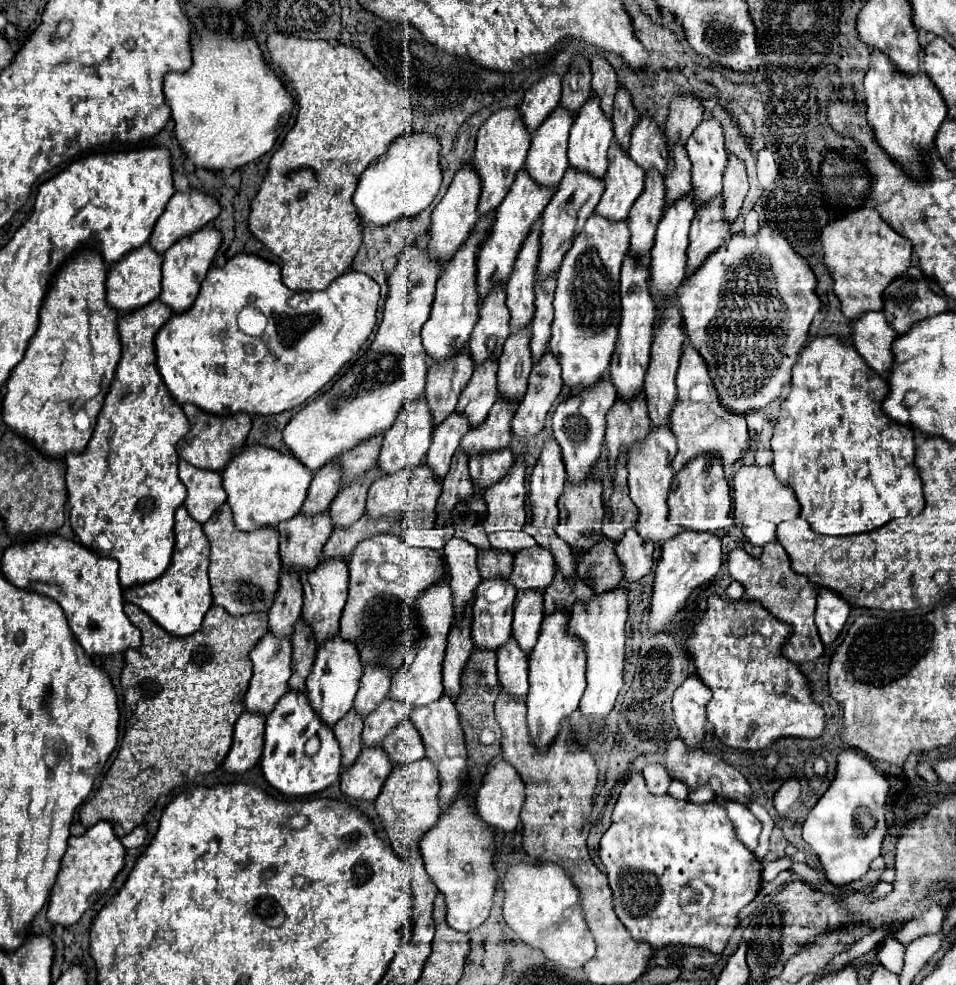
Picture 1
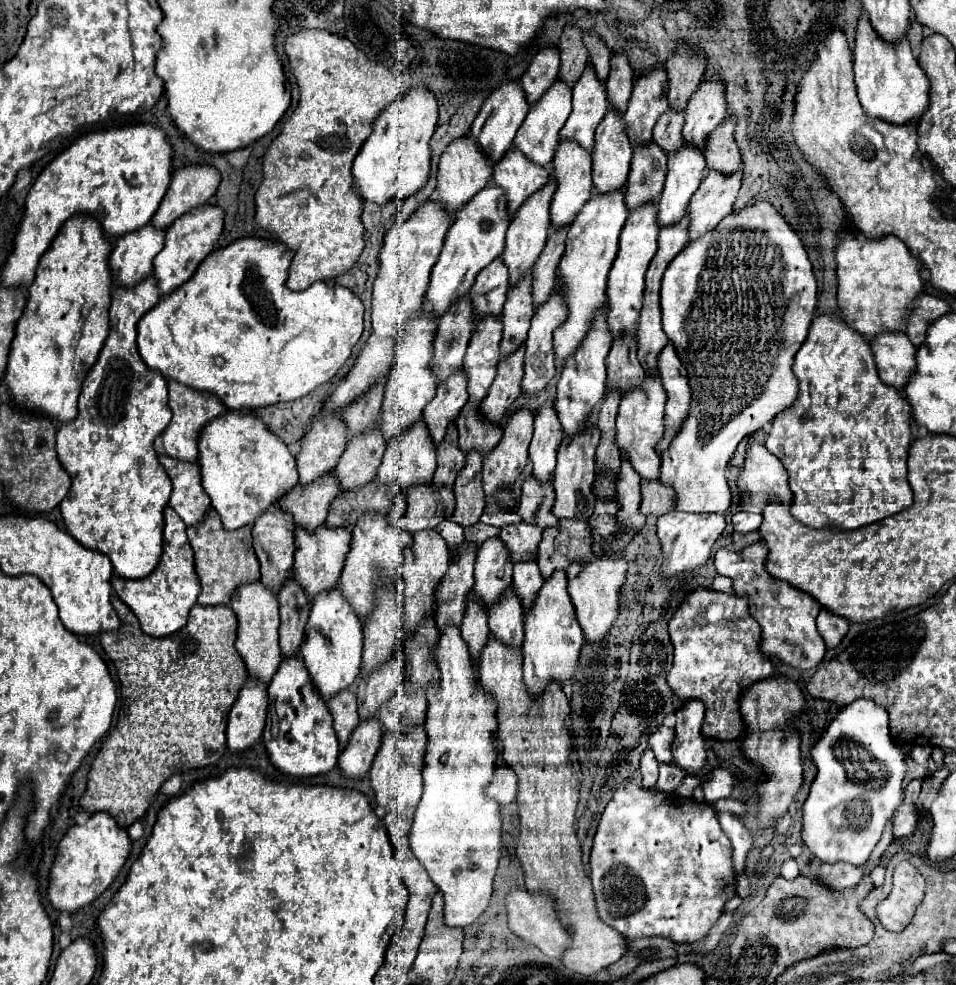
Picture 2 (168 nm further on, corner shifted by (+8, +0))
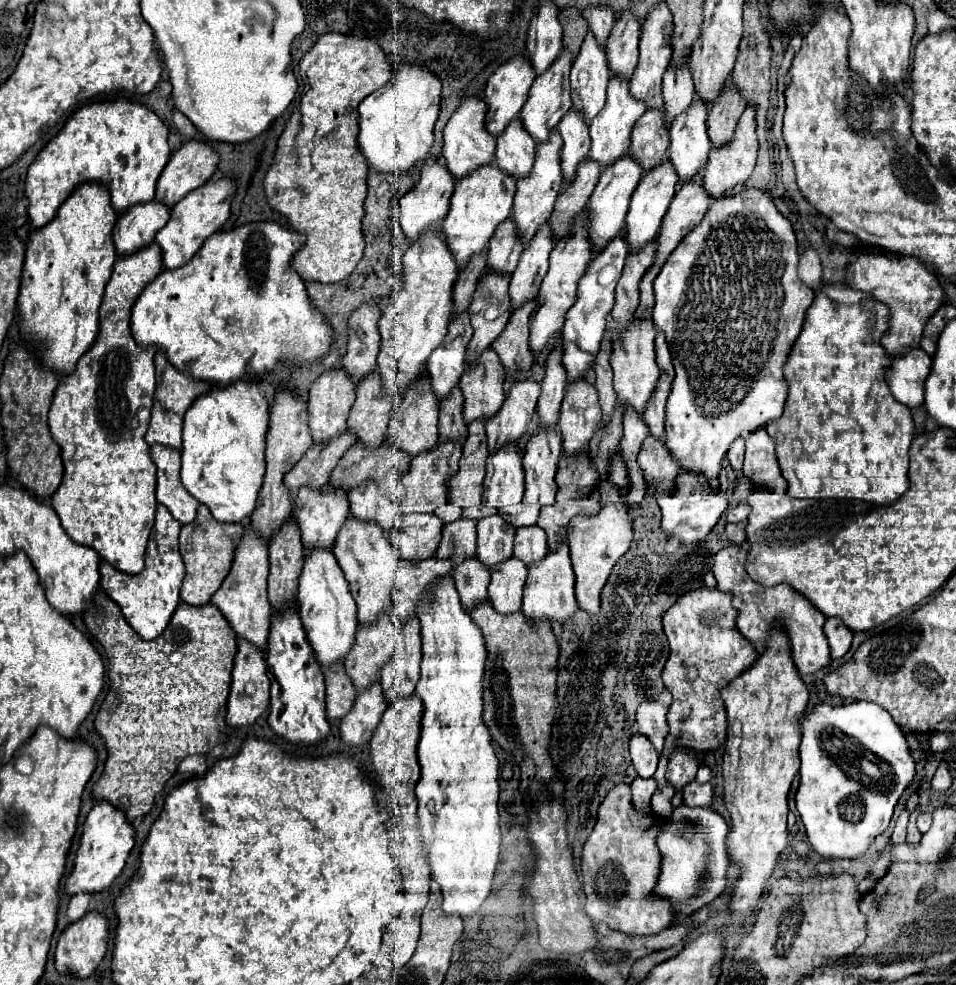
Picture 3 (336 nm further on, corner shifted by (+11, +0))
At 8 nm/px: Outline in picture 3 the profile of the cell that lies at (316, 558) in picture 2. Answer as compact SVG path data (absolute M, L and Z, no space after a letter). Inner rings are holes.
M300 488L300 492L294 498L294 522L300 528L302 544L306 554L312 554L314 550L326 550L332 552L338 532L342 530L344 522L350 516L348 510L348 498L346 496L328 496L328 488L324 492L308 492L308 488Z

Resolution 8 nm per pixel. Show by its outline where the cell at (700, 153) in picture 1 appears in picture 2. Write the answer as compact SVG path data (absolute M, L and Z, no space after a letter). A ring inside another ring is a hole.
M705 74L703 84L699 84L695 96L691 96L691 104L687 104L683 138L703 150L707 134L719 126L725 116L727 104L723 78L719 74Z

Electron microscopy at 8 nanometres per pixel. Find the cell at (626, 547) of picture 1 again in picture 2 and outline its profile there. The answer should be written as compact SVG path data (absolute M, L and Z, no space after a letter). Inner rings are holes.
M621 456L621 472L617 480L617 504L619 504L617 520L621 526L633 528L637 532L645 524L645 516L639 510L639 504L641 504L639 484L641 484L639 474L631 468L631 462L627 460L627 456Z

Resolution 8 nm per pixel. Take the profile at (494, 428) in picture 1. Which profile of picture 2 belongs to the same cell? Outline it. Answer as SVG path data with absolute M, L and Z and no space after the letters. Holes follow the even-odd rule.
M523 348L507 356L507 360L499 360L497 376L481 402L481 414L491 422L501 422L507 408L521 394L521 378L523 378Z

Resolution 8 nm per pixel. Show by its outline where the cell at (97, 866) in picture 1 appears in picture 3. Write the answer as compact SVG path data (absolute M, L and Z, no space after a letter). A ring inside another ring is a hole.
M98 802L86 816L80 848L76 850L76 858L74 858L74 870L64 884L66 894L68 896L80 894L80 892L96 894L108 888L112 880L122 872L132 848L134 848L134 828L128 824L124 812L116 810L108 802Z

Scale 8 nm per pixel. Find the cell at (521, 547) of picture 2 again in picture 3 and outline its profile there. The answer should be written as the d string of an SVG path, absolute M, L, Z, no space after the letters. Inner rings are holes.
M516 504L512 508L502 508L498 514L502 516L504 522L512 524L514 528L528 528L528 526L536 524L538 512L540 512L540 508L536 508L536 504L532 504L532 506Z

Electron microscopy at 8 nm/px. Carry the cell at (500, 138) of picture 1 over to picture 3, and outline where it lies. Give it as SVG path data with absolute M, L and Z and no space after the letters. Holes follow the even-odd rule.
M524 56L508 60L508 64L502 64L490 76L482 100L488 106L486 130L492 136L502 134L518 116L534 78L536 76L532 76L532 68L528 68L528 60L524 60Z

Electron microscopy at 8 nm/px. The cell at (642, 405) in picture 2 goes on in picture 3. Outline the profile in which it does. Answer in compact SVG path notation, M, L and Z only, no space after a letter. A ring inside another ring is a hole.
M634 320L632 328L628 328L618 342L612 346L612 370L614 370L614 390L618 394L618 400L624 408L632 406L640 416L646 410L648 400L652 398L656 384L660 380L660 368L654 362L654 338L656 338L656 328L652 320Z

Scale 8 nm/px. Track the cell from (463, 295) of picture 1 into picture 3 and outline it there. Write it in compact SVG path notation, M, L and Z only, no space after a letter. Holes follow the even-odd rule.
M482 166L456 182L450 200L450 212L442 224L442 230L444 230L444 242L448 244L448 250L452 252L460 268L466 268L472 256L486 252L486 246L494 236L496 228L506 218L510 218L514 192L516 192L516 180L512 180L512 176L508 176L506 172L500 172L500 168L496 166Z

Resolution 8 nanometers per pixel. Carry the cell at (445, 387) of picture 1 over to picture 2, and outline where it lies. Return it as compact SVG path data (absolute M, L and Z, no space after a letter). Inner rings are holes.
M467 296L451 304L451 312L439 318L435 356L431 364L433 372L437 374L437 382L447 380L447 376L463 366L463 356L473 328L475 324L471 324L471 304L467 304Z

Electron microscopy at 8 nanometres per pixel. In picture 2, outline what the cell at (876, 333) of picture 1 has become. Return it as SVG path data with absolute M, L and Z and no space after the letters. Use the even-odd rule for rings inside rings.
M883 332L871 340L871 350L885 384L903 390L907 376L915 370L915 346L901 332Z

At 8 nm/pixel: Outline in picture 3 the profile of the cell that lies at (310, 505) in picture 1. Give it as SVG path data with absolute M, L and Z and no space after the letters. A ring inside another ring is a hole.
M344 370L324 372L312 384L310 398L308 398L308 426L310 426L314 444L324 444L324 442L330 442L332 438L344 434L348 412L354 404L354 392L356 392L356 386L352 384L352 380L348 380L348 376L344 376Z

